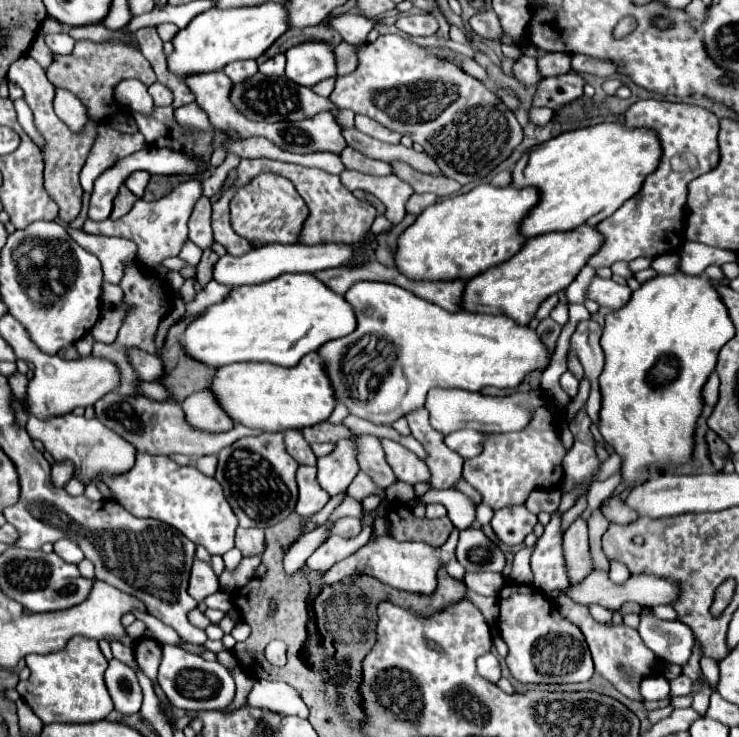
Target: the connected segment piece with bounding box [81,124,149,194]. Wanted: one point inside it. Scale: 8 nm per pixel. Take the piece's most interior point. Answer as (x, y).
(110, 146)

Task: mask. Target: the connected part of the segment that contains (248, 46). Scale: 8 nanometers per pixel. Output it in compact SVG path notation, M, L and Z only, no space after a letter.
M261 4L249 8L211 8L195 16L183 30L173 36L173 52L167 56L169 72L177 78L187 78L193 74L205 74L223 70L229 62L247 60L261 56L285 30L287 16L283 4Z

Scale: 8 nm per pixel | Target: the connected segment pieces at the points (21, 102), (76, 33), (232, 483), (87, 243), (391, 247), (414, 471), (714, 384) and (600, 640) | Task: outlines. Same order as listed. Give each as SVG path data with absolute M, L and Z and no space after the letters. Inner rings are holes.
M25 98L15 100L15 110L17 110L19 124L25 128L25 132L33 138L33 142L35 142L37 146L43 146L43 138L41 138L41 136L39 136L39 132L35 130L35 124L33 124L33 112L31 112L31 108L27 106Z
M93 24L93 26L81 26L81 28L71 28L69 36L73 36L75 40L93 40L93 42L101 42L101 40L109 40L109 38L123 38L127 40L127 34L121 32L113 32L101 24Z
M283 432L245 436L233 446L219 452L219 464L215 478L223 486L225 498L231 504L239 526L243 528L267 528L285 520L297 504L297 468L299 464L289 456L283 440Z
M70 228L67 231L75 242L79 242L79 246L83 246L87 252L95 254L101 260L105 280L111 284L117 284L117 280L121 280L121 268L125 260L137 258L137 246L125 238L95 236L82 229Z
M405 214L405 218L395 224L389 232L381 232L377 234L377 250L375 250L375 260L385 264L385 266L393 266L393 254L395 254L395 240L397 236L415 222L415 216L413 214Z
M383 438L383 448L389 460L389 466L393 468L393 472L397 472L397 478L401 482L407 482L411 486L415 486L417 482L425 482L431 484L431 472L425 464L425 460L421 460L415 452L411 452L409 448L401 446L395 440L387 440Z
M713 372L709 376L709 382L703 388L703 400L705 400L705 404L715 404L717 402L717 392L719 392L719 376Z
M557 598L555 604L557 604L557 610L559 610L567 620L571 620L577 628L581 628L581 632L583 632L583 636L585 636L585 640L587 640L587 646L589 646L589 650L591 650L591 656L593 656L597 674L601 674L605 680L609 680L621 694L625 694L625 696L629 696L629 698L633 698L633 700L643 700L641 694L639 694L639 680L645 678L645 676L649 676L649 674L653 674L653 668L655 668L655 664L657 664L657 658L655 658L655 654L643 644L639 632L633 630L633 628L629 628L629 626L625 626L625 624L621 624L621 626L617 626L617 624L599 624L599 622L595 622L593 616L589 614L589 608L579 606L579 604L573 604L573 602L565 600L565 598ZM621 666L627 666L627 668L631 668L631 670L635 672L635 680L633 680L633 682L627 682L627 680L621 676L621 672L619 672Z

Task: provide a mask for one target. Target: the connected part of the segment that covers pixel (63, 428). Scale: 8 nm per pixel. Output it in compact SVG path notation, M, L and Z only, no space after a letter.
M29 416L29 422L25 426L31 438L37 438L43 442L45 450L55 458L55 462L71 460L75 466L73 478L77 478L83 484L99 484L103 480L103 474L109 476L121 476L129 472L129 468L135 466L135 446L123 440L117 432L101 424L97 418L85 418L85 416L61 416L57 420L37 420Z

